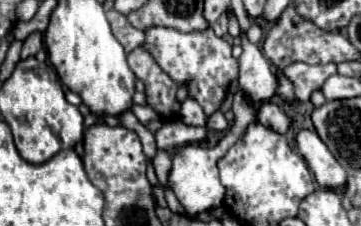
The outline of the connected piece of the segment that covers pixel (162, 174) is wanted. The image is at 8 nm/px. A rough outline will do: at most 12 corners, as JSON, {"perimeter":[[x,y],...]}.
{"perimeter":[[157,150],[153,166],[159,184],[167,186],[171,168],[169,152]]}

